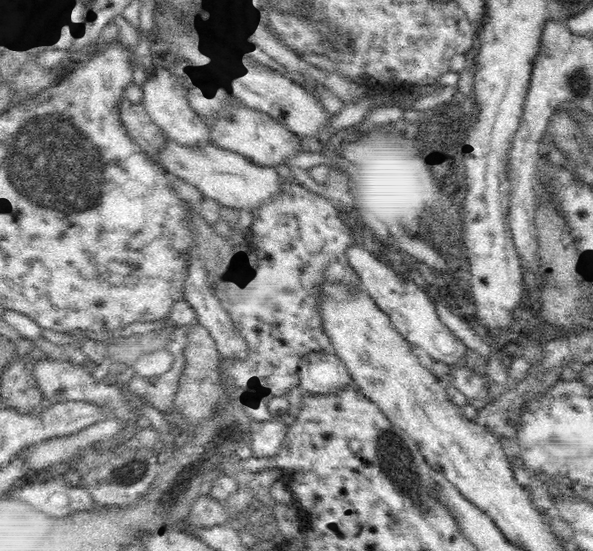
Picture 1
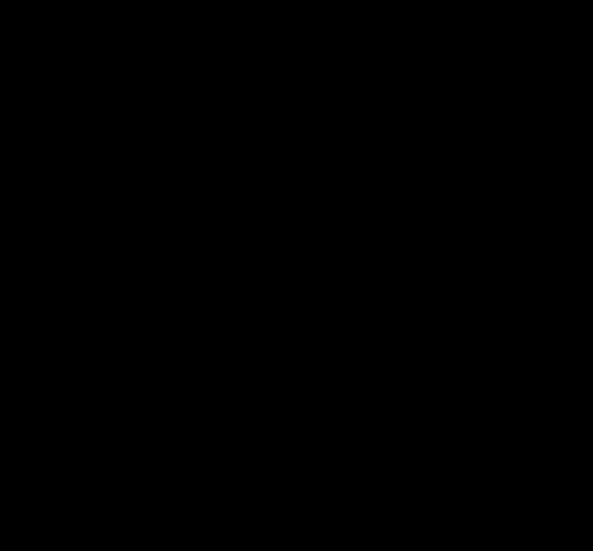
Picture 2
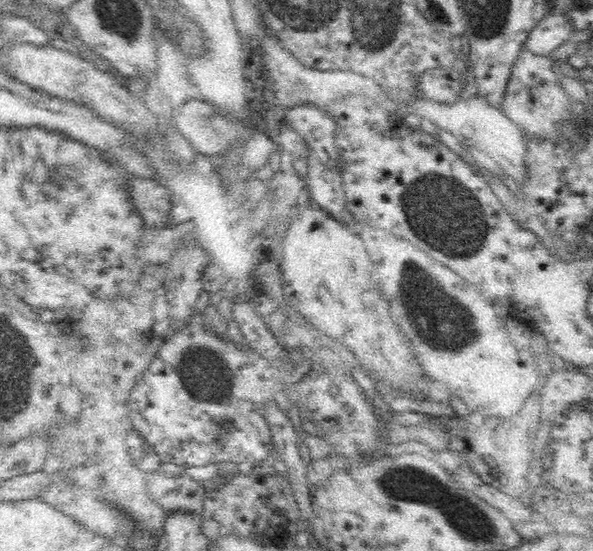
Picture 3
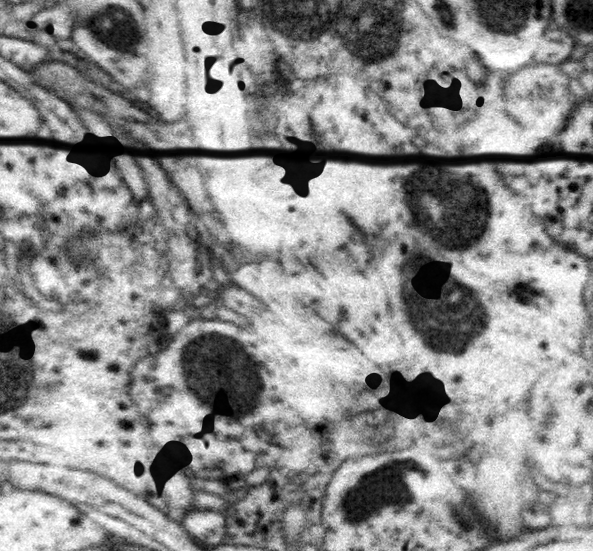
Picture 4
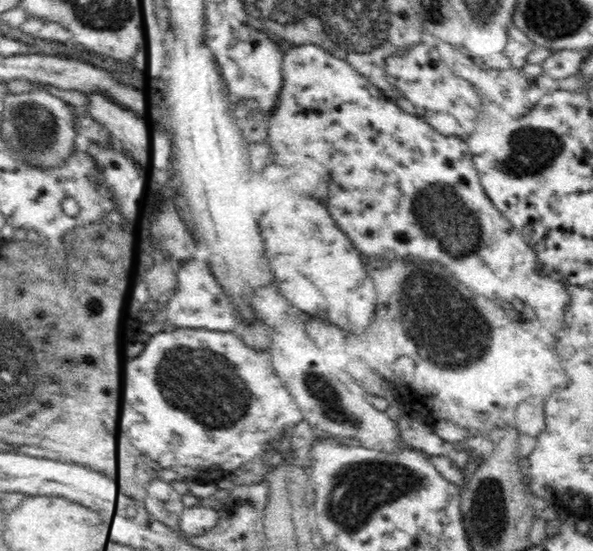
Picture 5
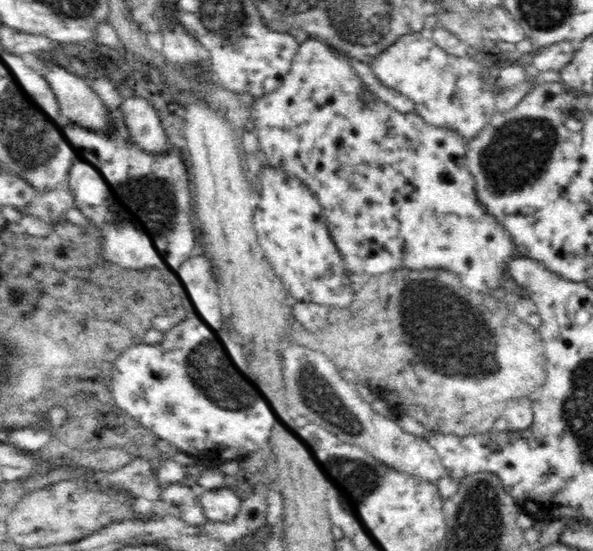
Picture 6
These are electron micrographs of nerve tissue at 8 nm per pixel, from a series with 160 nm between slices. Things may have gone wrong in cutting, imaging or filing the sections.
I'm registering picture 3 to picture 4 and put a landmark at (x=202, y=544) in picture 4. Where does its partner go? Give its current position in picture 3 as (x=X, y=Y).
(x=200, y=538)

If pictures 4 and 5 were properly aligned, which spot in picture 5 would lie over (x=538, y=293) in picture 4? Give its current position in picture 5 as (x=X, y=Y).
(x=536, y=315)

